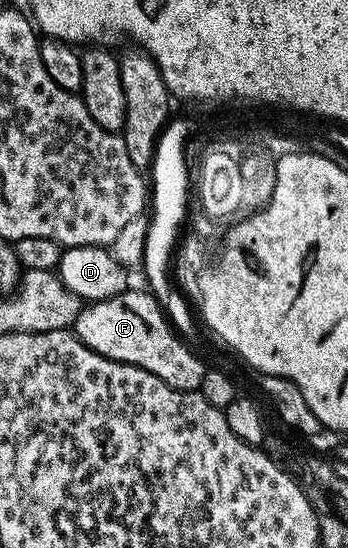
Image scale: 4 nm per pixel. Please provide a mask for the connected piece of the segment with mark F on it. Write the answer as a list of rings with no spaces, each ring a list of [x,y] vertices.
[[[128,288],[124,293],[108,300],[83,305],[80,316],[74,321],[72,333],[85,346],[100,352],[106,358],[144,368],[160,376],[160,380],[164,380],[164,384],[172,388],[198,390],[206,375],[207,363],[202,363],[182,343],[185,341],[172,329],[153,294],[142,290]]]

